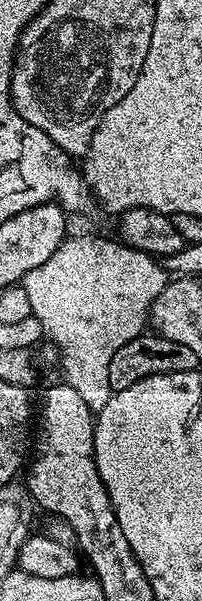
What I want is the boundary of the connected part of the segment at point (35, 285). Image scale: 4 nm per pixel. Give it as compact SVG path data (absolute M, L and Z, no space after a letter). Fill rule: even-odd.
M69 235L62 246L58 246L58 250L54 250L54 254L42 262L42 266L30 270L30 274L26 274L22 281L30 300L31 315L41 323L44 336L48 340L52 339L60 351L63 383L69 384L82 397L82 402L86 402L93 414L100 412L113 394L110 386L110 358L118 354L118 346L130 342L145 331L152 300L162 294L170 279L157 257L149 256L146 252L133 252L131 248L113 240L103 240L100 236Z

